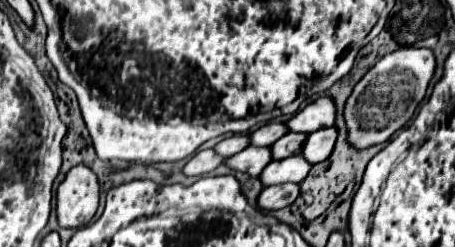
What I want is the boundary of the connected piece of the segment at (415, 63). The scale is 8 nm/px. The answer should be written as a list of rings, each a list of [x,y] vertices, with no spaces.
[[[403,48],[383,56],[355,86],[345,106],[349,142],[355,148],[369,148],[387,142],[403,128],[423,102],[427,86],[435,74],[435,54],[427,48]]]

